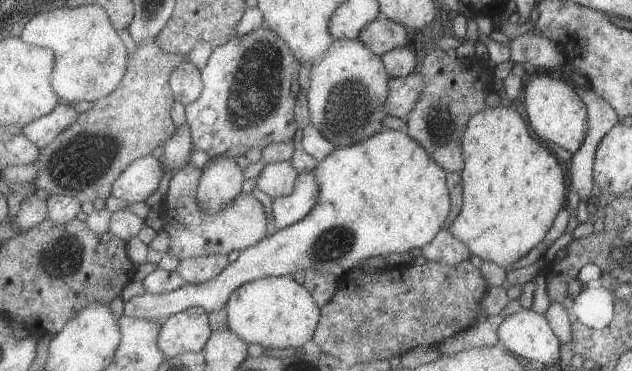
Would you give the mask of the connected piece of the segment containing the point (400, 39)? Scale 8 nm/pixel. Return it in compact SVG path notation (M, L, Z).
M380 16L365 25L358 40L376 55L383 56L393 49L403 48L408 43L410 37L406 28L402 24Z

